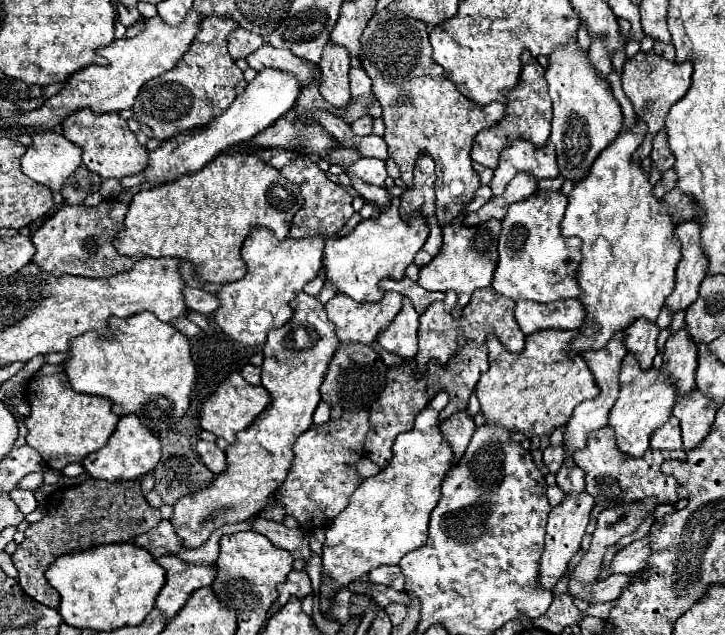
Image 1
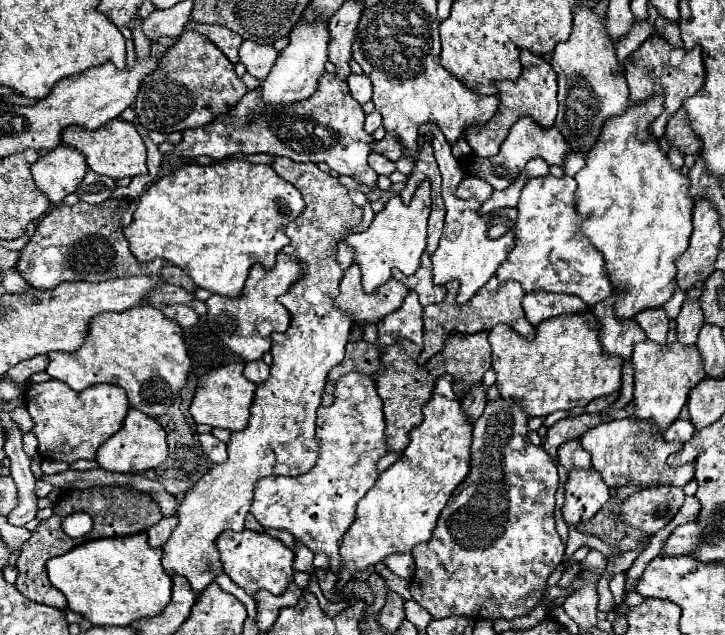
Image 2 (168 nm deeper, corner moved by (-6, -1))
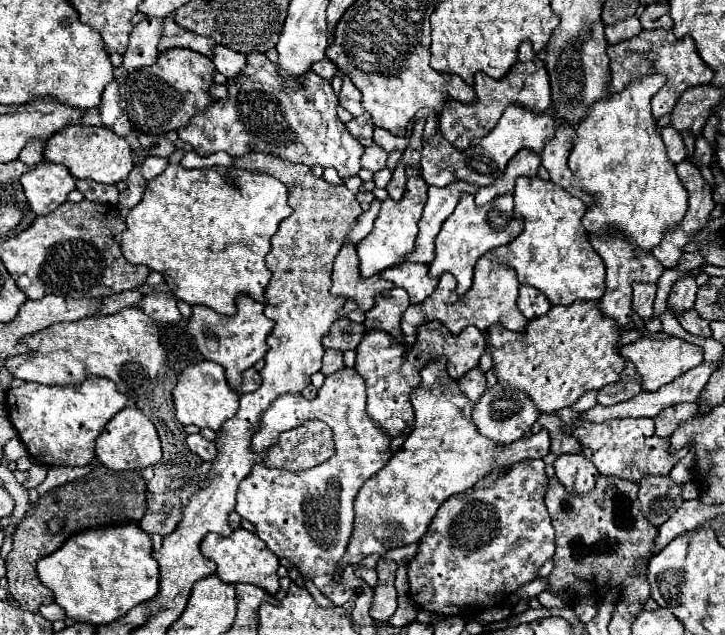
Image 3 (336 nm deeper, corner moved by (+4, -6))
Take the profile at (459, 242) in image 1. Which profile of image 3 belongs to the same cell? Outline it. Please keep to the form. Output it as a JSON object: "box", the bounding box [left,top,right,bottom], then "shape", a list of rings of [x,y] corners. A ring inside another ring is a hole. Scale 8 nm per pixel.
{"box":[430,193,522,295],"shape":[[[464,193],[454,209],[454,213],[444,221],[438,237],[436,237],[436,257],[430,263],[430,275],[440,277],[442,273],[452,273],[458,281],[458,295],[464,295],[472,285],[474,265],[476,261],[490,249],[498,245],[508,245],[522,233],[522,221],[514,215],[512,193],[496,197],[494,201],[478,207],[474,203],[474,195]]]}

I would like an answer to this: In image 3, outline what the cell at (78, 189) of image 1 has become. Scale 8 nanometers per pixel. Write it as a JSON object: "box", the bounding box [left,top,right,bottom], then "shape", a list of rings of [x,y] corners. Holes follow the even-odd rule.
{"box":[76,181,118,203],"shape":[[[76,181],[76,187],[80,193],[84,193],[86,199],[96,201],[96,203],[118,203],[118,189],[116,185],[102,185],[96,181]]]}

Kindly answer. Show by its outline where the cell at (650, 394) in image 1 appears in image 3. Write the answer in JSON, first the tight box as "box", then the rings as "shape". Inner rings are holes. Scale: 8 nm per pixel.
{"box":[620,337,704,391],"shape":[[[640,337],[638,341],[634,341],[630,345],[622,345],[620,355],[636,365],[636,371],[642,377],[644,391],[656,391],[662,385],[668,385],[676,377],[680,377],[682,373],[690,371],[692,367],[696,367],[696,365],[700,365],[704,361],[702,359],[702,347],[698,347],[694,343],[688,343],[688,341],[680,339],[680,337],[666,337],[666,339]]]}

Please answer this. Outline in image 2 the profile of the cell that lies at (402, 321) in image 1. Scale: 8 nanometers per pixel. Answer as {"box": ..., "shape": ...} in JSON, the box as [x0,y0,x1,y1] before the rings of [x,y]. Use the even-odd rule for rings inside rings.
{"box":[378,292,424,346],"shape":[[[408,292],[400,310],[384,316],[378,324],[378,344],[392,346],[398,340],[410,340],[416,346],[424,346],[422,342],[422,306],[418,302],[416,292]]]}

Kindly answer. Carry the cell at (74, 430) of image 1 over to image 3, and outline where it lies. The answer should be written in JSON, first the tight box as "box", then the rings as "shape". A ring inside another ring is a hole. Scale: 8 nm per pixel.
{"box":[6,377,128,467],"shape":[[[88,377],[78,385],[24,383],[6,391],[8,417],[14,423],[30,457],[40,465],[84,467],[94,457],[94,441],[106,423],[128,405],[128,397],[118,393],[106,377]]]}

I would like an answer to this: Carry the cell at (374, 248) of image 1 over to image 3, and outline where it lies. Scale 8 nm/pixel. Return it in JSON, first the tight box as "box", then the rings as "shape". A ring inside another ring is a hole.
{"box":[356,169,428,277],"shape":[[[406,169],[408,175],[408,187],[404,191],[404,197],[400,201],[394,199],[384,199],[382,201],[382,209],[378,219],[374,221],[374,229],[356,245],[358,249],[358,257],[360,257],[360,273],[362,277],[370,277],[376,273],[382,273],[388,267],[398,265],[406,253],[410,253],[414,249],[414,239],[418,233],[418,221],[422,217],[424,211],[424,203],[428,199],[428,185],[426,181],[420,177],[418,169]]]}

